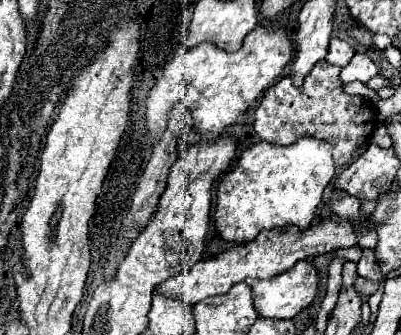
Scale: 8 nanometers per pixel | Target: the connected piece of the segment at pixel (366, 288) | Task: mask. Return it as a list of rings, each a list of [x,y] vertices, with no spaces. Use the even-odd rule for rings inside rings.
[[[357,275],[354,287],[356,291],[359,293],[360,297],[370,297],[378,290],[378,288],[380,287],[380,283],[367,280]]]

